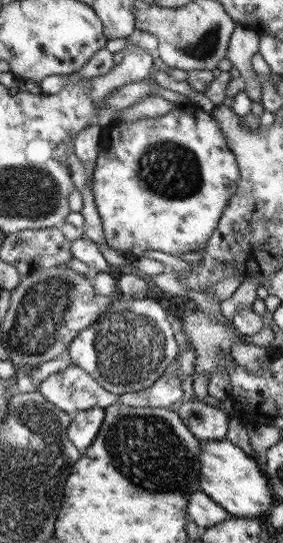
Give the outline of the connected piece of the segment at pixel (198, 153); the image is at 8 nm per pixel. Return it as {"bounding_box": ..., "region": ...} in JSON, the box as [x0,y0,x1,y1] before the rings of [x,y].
{"bounding_box":[90,108,238,257],"region":[[[174,108],[161,116],[119,122],[111,130],[109,142],[99,149],[90,189],[104,240],[114,251],[131,252],[138,257],[148,250],[177,256],[201,250],[215,231],[225,205],[236,191],[238,180],[235,157],[226,145],[212,111]]]}

